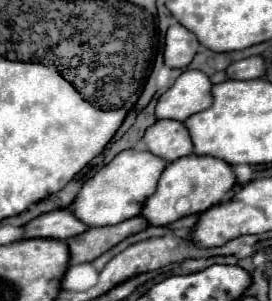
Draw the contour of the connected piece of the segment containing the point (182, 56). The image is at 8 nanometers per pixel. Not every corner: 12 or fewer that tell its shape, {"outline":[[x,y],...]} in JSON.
{"outline":[[182,24],[166,32],[164,64],[186,68],[200,44]]}

